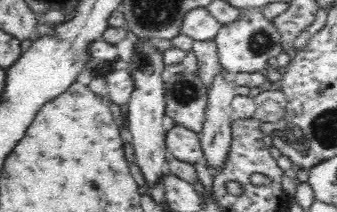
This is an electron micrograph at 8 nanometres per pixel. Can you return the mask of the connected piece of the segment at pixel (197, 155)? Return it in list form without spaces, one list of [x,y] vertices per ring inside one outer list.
[[[175,123],[175,126],[166,132],[167,155],[192,165],[203,160],[204,150],[199,136],[200,134],[193,131],[191,127],[187,127],[183,123]]]

